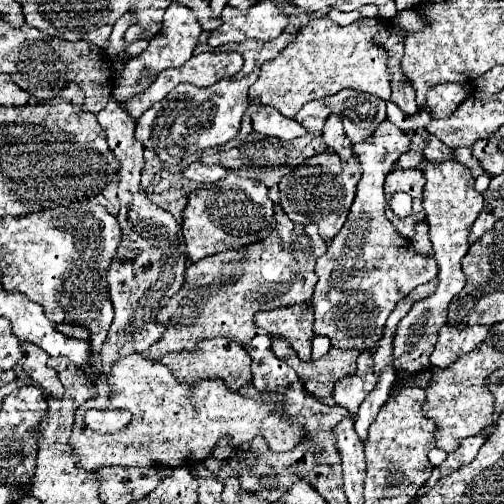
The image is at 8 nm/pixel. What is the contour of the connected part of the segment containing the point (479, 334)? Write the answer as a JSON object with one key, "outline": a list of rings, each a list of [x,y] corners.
{"outline":[[[443,325],[437,337],[435,351],[429,357],[431,365],[437,365],[437,367],[451,365],[455,359],[475,349],[487,335],[489,335],[489,329],[481,325],[467,327],[467,329],[455,329],[455,327]]]}

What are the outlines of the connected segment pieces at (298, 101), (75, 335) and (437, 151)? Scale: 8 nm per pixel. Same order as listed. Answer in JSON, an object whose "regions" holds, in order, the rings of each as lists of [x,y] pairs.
{"regions":[[[[329,17],[311,19],[275,59],[261,65],[261,75],[251,85],[249,99],[251,101],[259,99],[261,105],[271,105],[281,115],[287,115],[287,117],[295,117],[305,103],[323,99],[327,95],[335,95],[341,89],[355,89],[361,93],[371,93],[387,101],[391,95],[391,77],[387,73],[387,57],[383,57],[383,49],[379,49],[379,45],[375,45],[373,41],[373,35],[379,29],[383,29],[383,25],[387,25],[387,21],[383,19],[359,19],[345,27],[333,23]]],[[[59,323],[55,327],[59,333],[63,333],[65,337],[71,337],[71,339],[81,339],[81,341],[89,341],[89,331],[85,327],[79,327],[79,325],[67,325],[67,323]]],[[[417,129],[415,133],[423,133],[423,137],[429,139],[429,145],[425,147],[425,159],[427,159],[427,161],[443,163],[443,161],[451,161],[451,159],[453,159],[453,149],[449,149],[449,147],[443,145],[439,139],[435,139],[433,135],[429,135],[425,129]]]]}

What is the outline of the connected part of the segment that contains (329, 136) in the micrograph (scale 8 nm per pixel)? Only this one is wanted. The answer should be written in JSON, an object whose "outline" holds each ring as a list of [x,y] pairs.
{"outline":[[[329,115],[327,121],[325,121],[325,127],[323,127],[323,139],[327,143],[329,149],[333,149],[343,161],[347,161],[353,151],[351,151],[351,141],[347,141],[347,135],[343,131],[343,125],[341,125],[341,117],[339,115]]]}

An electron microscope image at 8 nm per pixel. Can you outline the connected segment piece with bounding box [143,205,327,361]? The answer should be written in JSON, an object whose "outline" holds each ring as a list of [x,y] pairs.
{"outline":[[[275,205],[275,217],[277,225],[273,233],[259,243],[247,245],[241,251],[227,251],[217,253],[215,257],[207,257],[203,261],[197,261],[189,265],[185,273],[185,283],[181,285],[181,291],[169,299],[169,303],[157,313],[157,321],[165,325],[165,333],[159,343],[151,345],[143,357],[151,361],[161,361],[167,353],[173,351],[195,351],[199,347],[199,341],[213,339],[213,337],[227,337],[237,341],[239,345],[247,347],[247,343],[257,335],[257,327],[253,323],[253,315],[267,309],[277,307],[291,307],[311,301],[313,289],[317,283],[315,275],[315,261],[327,251],[325,241],[317,233],[317,225],[295,225],[289,221],[287,215],[283,215],[281,205]]]}

